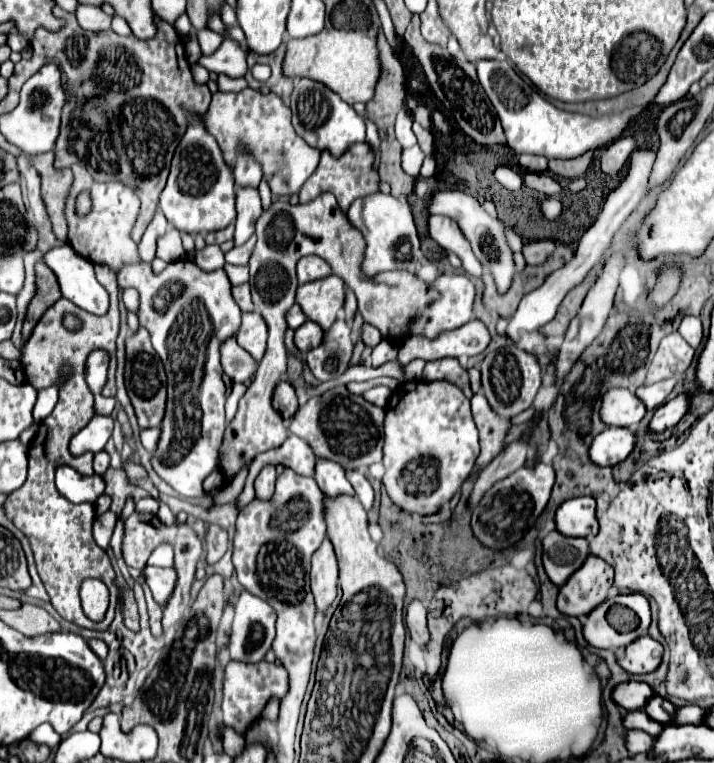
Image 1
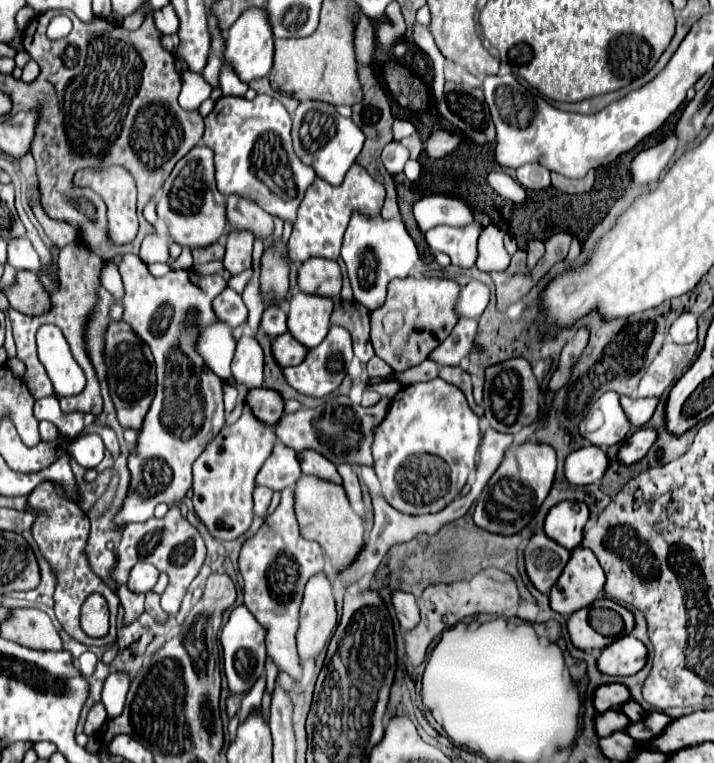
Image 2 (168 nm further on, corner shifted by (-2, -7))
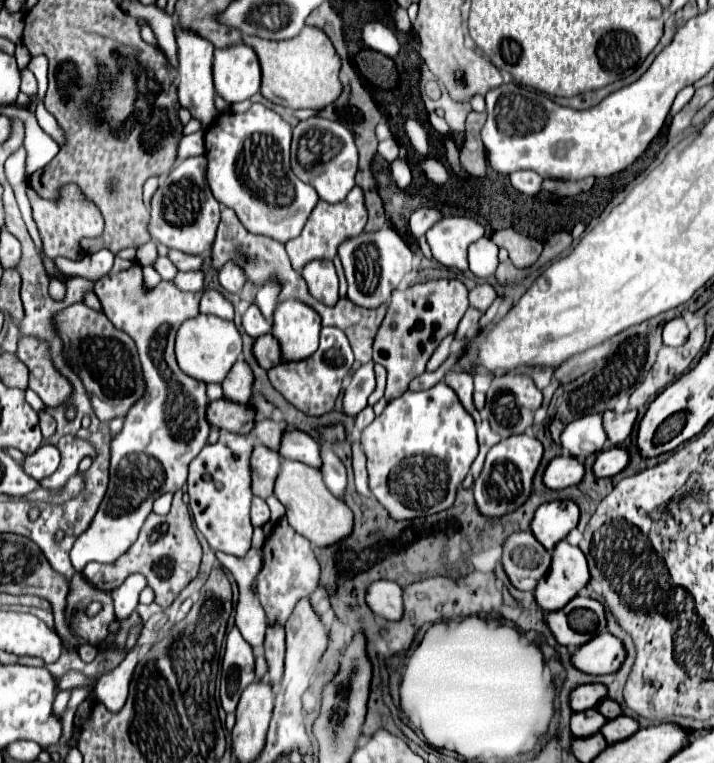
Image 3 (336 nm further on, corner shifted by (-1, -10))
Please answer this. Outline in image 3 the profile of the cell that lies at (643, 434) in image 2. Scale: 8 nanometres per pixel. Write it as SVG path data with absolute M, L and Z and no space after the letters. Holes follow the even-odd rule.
M612 447L602 451L594 465L592 465L592 473L596 477L612 477L616 473L620 473L624 467L628 465L628 451L622 447Z

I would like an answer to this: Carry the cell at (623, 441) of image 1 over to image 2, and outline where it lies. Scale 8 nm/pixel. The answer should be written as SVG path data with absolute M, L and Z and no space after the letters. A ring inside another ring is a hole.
M587 444L567 456L565 476L575 486L599 482L609 468L609 456L603 448Z

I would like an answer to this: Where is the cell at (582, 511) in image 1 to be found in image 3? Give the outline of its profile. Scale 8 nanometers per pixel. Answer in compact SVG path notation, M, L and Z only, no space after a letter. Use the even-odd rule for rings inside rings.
M550 501L536 509L530 521L534 537L550 551L578 525L578 505L572 501Z

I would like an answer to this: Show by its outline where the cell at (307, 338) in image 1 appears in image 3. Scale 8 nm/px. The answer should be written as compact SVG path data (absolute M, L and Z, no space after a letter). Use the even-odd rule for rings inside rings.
M270 333L256 337L252 351L262 369L270 369L270 367L274 367L274 363L282 363L280 351L278 351L278 341Z

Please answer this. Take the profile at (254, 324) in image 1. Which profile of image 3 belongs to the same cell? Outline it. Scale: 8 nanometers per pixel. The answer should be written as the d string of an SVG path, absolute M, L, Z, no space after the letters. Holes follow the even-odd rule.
M244 361L234 363L234 367L230 369L230 375L226 375L226 379L222 381L224 397L238 405L248 403L252 395L252 387L254 387L254 375Z

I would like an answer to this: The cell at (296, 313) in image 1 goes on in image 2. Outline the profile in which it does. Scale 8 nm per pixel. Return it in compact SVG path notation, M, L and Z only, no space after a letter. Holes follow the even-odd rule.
M267 308L263 312L263 320L261 320L261 328L273 338L273 336L281 336L287 332L287 314L281 308Z

